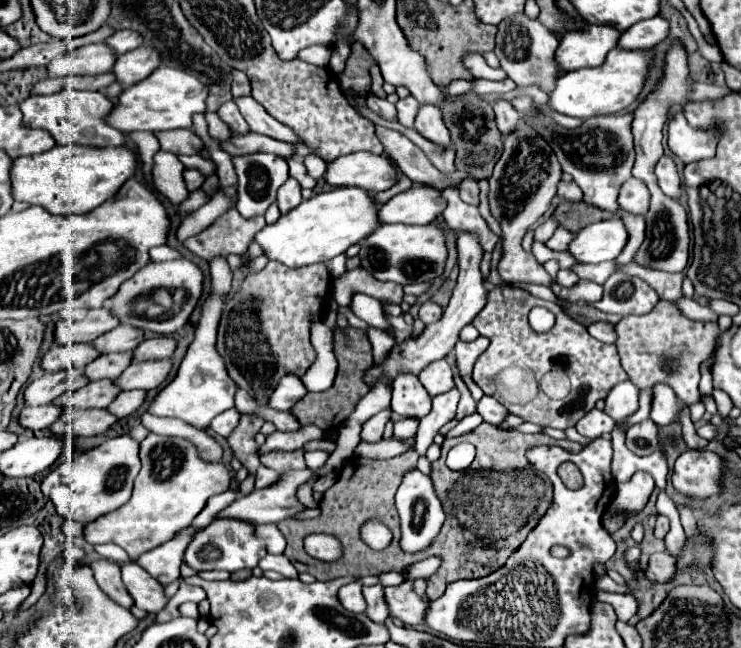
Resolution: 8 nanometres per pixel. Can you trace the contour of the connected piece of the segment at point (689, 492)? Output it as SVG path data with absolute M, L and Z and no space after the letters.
M711 450L683 452L671 474L671 482L679 494L689 500L707 500L721 494L721 476L725 460Z

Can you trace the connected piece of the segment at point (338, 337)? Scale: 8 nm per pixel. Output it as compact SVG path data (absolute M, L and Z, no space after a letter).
M335 328L335 354L339 360L335 386L331 386L325 392L305 394L289 410L289 414L293 414L303 426L313 424L323 430L327 430L329 426L341 426L349 418L349 414L355 410L355 404L369 392L369 386L365 384L365 374L373 366L373 356L371 356L371 342L369 342L367 334L363 330L355 330L355 328L347 328L345 332Z

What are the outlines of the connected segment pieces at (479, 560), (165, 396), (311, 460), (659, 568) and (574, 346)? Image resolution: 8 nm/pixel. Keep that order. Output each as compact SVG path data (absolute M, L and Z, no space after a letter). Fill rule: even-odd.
M483 422L473 432L457 438L447 438L443 442L441 458L431 464L431 480L443 504L447 520L437 540L431 544L429 550L425 550L425 556L443 558L441 568L427 578L429 600L439 598L445 586L453 580L481 578L499 570L551 506L553 492L547 488L547 482L543 478L535 476L535 468L525 458L525 452L533 446L533 442L569 442L569 440L553 440L545 434L521 434L515 430L503 432ZM459 442L471 442L477 448L473 466L463 472L455 472L445 466L447 450ZM483 510L491 510L491 514L483 514ZM475 532L487 532L487 534L475 534Z
M215 258L211 260L211 290L205 298L205 304L201 308L201 318L195 326L195 340L191 342L177 376L173 382L169 382L165 388L157 392L157 396L151 400L147 412L155 416L169 416L179 418L197 430L207 430L211 420L233 406L233 394L235 394L235 382L229 378L223 360L219 358L215 350L215 336L217 336L217 324L221 316L221 308L227 300L227 294L231 292L231 270L227 266L227 260Z
M317 450L317 452L305 452L305 462L307 462L307 468L311 468L311 470L321 468L327 458L329 458L329 454L321 452L321 450Z
M657 552L649 558L649 568L647 568L647 578L655 582L667 582L675 576L675 558L667 552Z
M501 284L501 286L495 286L493 290L489 290L485 308L473 318L471 324L479 330L481 336L487 336L491 340L487 354L483 354L483 358L479 358L475 364L475 370L473 370L475 384L479 384L487 396L497 398L497 402L501 402L511 414L521 416L525 422L559 428L559 430L575 426L589 410L595 408L597 400L601 400L609 394L609 390L615 384L629 380L627 372L623 370L623 366L619 362L619 354L617 354L615 346L597 342L595 338L589 336L587 328L583 324L575 322L561 306L539 300L523 288L517 288L511 284ZM533 306L549 306L549 310L557 316L557 322L549 332L537 334L529 326L527 314ZM553 366L561 366L571 378L571 392L567 398L551 400L551 398L543 396L541 390L533 392L533 396L513 396L511 402L497 396L495 378L499 372L503 372L507 368L523 368L523 370L533 372L533 382L539 382L545 372L553 370ZM515 398L521 398L523 402L515 402Z

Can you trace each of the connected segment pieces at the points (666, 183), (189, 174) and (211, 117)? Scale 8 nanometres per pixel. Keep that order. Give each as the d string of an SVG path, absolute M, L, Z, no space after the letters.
M661 156L657 166L655 166L655 176L657 176L657 182L659 182L659 188L671 196L671 198L677 198L679 196L679 184L681 184L681 178L675 170L675 162L669 158L669 156Z
M187 168L187 170L183 172L183 176L185 176L185 182L187 182L187 190L189 190L189 192L201 188L201 184L205 182L205 176L203 176L199 170L191 170L191 168Z
M205 112L205 120L207 120L207 124L209 124L209 134L211 134L215 140L225 140L225 138L229 138L231 130L229 130L229 126L219 118L217 112Z

